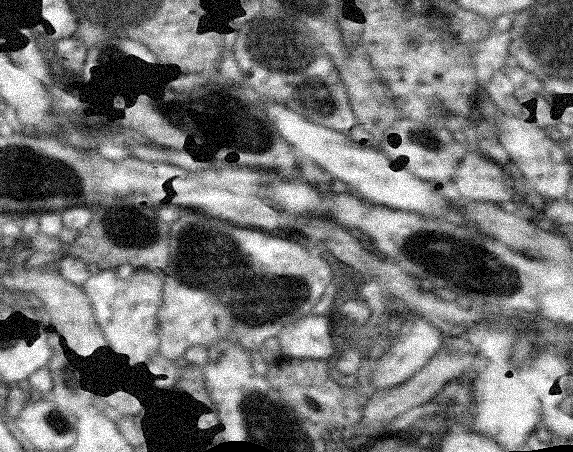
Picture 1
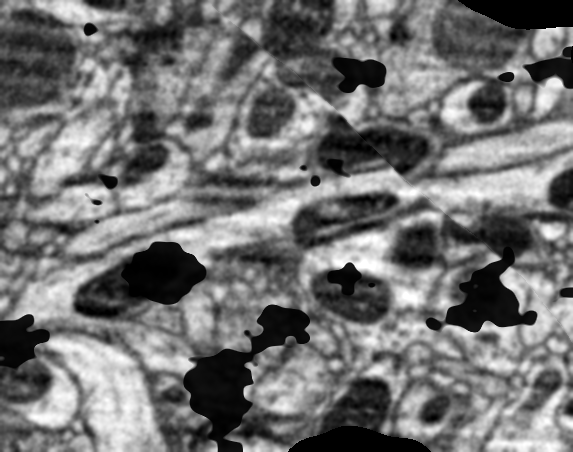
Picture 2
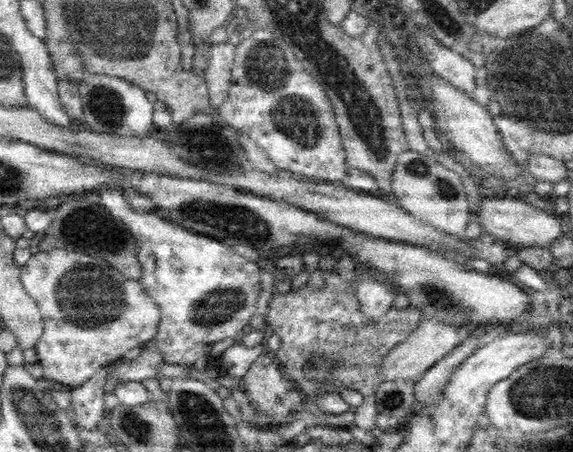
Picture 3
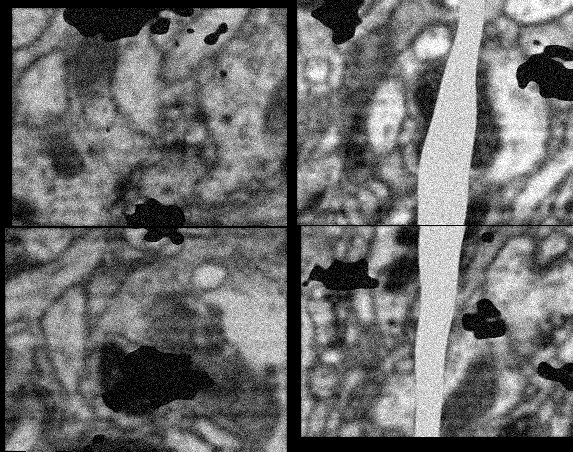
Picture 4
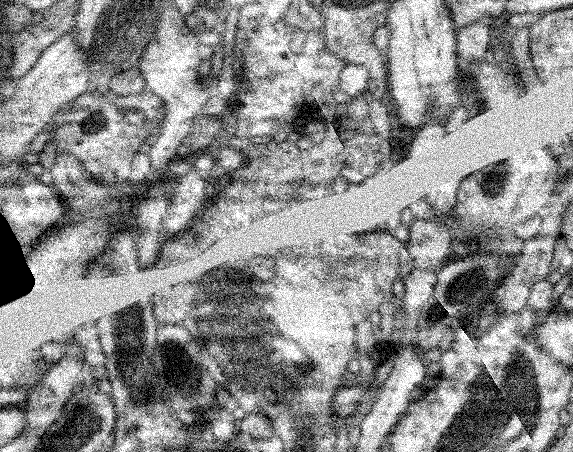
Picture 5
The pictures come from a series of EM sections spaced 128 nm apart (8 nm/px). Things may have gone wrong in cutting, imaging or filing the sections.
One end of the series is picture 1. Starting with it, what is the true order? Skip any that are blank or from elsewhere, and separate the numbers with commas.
1, 2, 3, 4, 5

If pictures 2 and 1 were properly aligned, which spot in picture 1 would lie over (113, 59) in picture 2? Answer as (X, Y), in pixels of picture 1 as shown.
(472, 40)

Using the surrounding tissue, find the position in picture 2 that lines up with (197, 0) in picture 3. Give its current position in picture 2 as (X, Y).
(391, 9)

